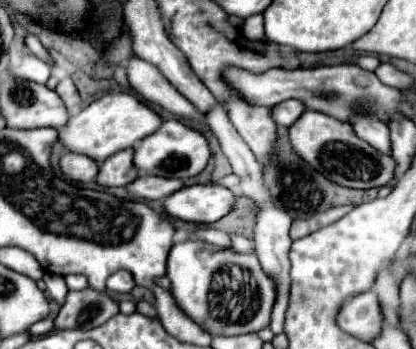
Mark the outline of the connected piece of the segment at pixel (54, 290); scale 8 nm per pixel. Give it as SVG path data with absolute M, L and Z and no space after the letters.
M45 272L42 279L45 282L46 290L48 294L50 294L50 298L52 298L58 306L62 306L64 300L66 300L66 294L68 294L68 288L66 288L66 284L64 284L63 276Z

